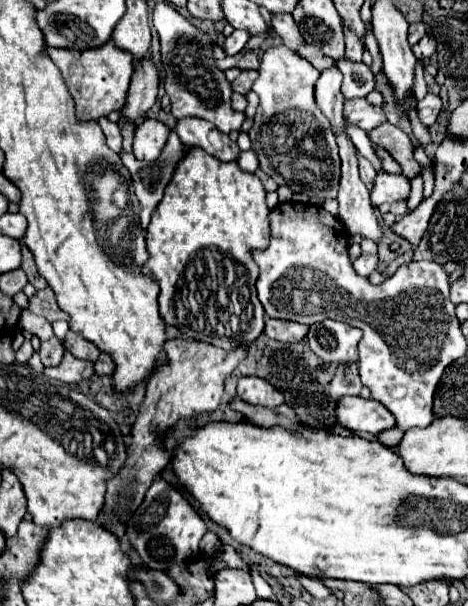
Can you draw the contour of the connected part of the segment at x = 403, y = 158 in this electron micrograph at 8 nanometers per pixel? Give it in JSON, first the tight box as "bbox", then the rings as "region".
{"bbox":[369,123,423,179],"region":[[[383,123],[377,129],[373,129],[369,133],[369,137],[371,137],[371,143],[383,145],[393,155],[393,159],[401,165],[403,175],[407,179],[415,179],[415,177],[419,177],[423,173],[423,167],[413,157],[411,139],[399,127],[395,127],[391,123]]]}

